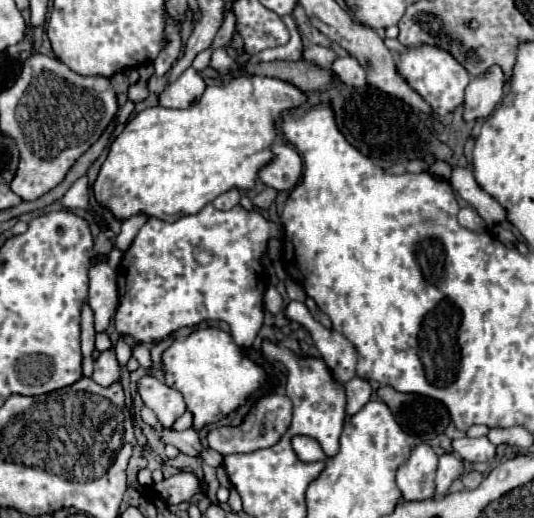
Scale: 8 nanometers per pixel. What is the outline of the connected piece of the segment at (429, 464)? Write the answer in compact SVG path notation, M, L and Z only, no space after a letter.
M428 444L414 446L408 462L402 464L396 474L396 484L402 492L402 498L408 502L434 498L436 468L438 468L436 452Z

